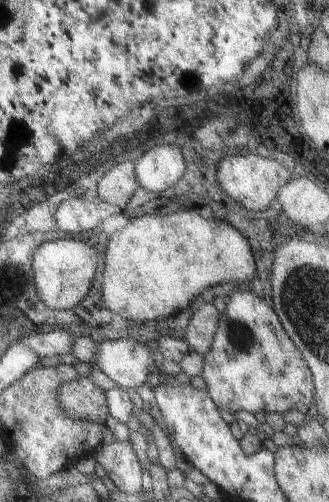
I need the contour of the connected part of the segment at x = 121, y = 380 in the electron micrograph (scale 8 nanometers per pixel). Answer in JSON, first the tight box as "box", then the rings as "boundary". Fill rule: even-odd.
{"box":[93,338,156,389],"boundary":[[[121,338],[120,340],[97,340],[93,361],[99,371],[111,379],[117,387],[123,389],[136,389],[147,380],[148,374],[156,371],[151,349],[147,349],[147,344],[137,342],[131,338]]]}

